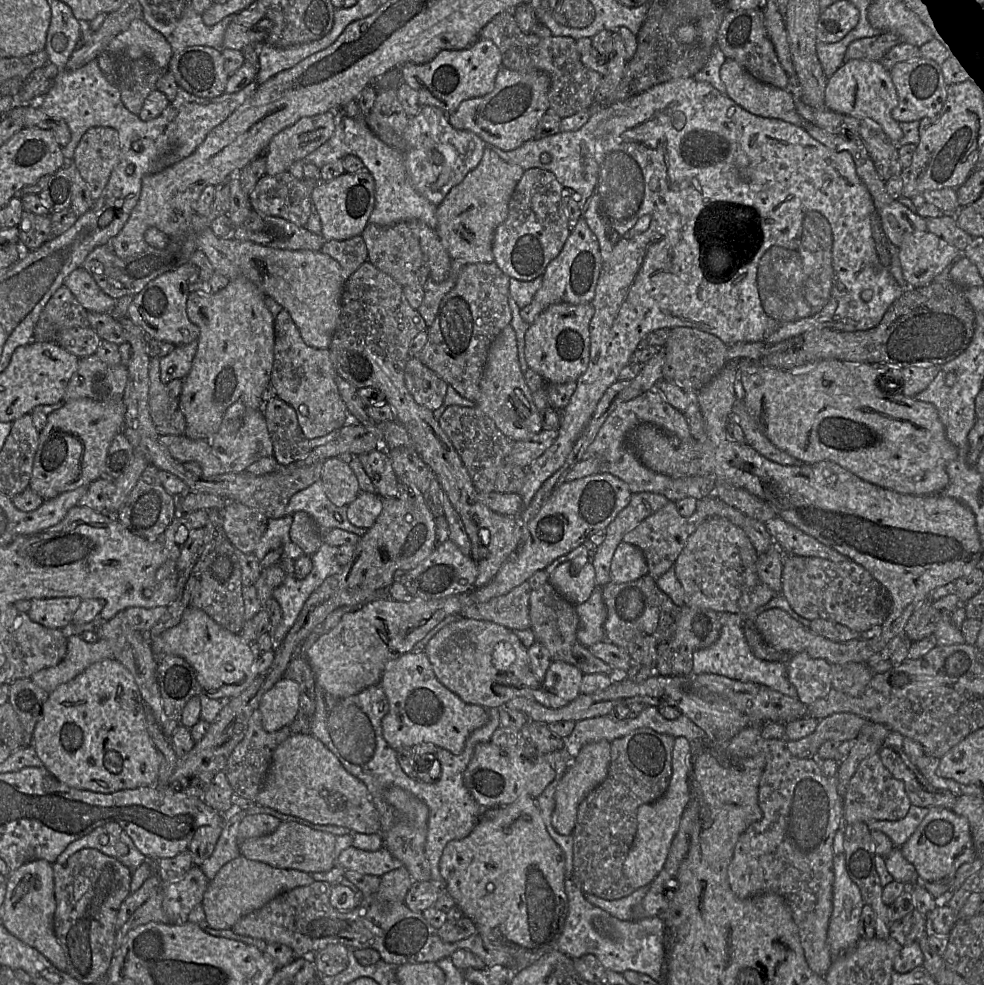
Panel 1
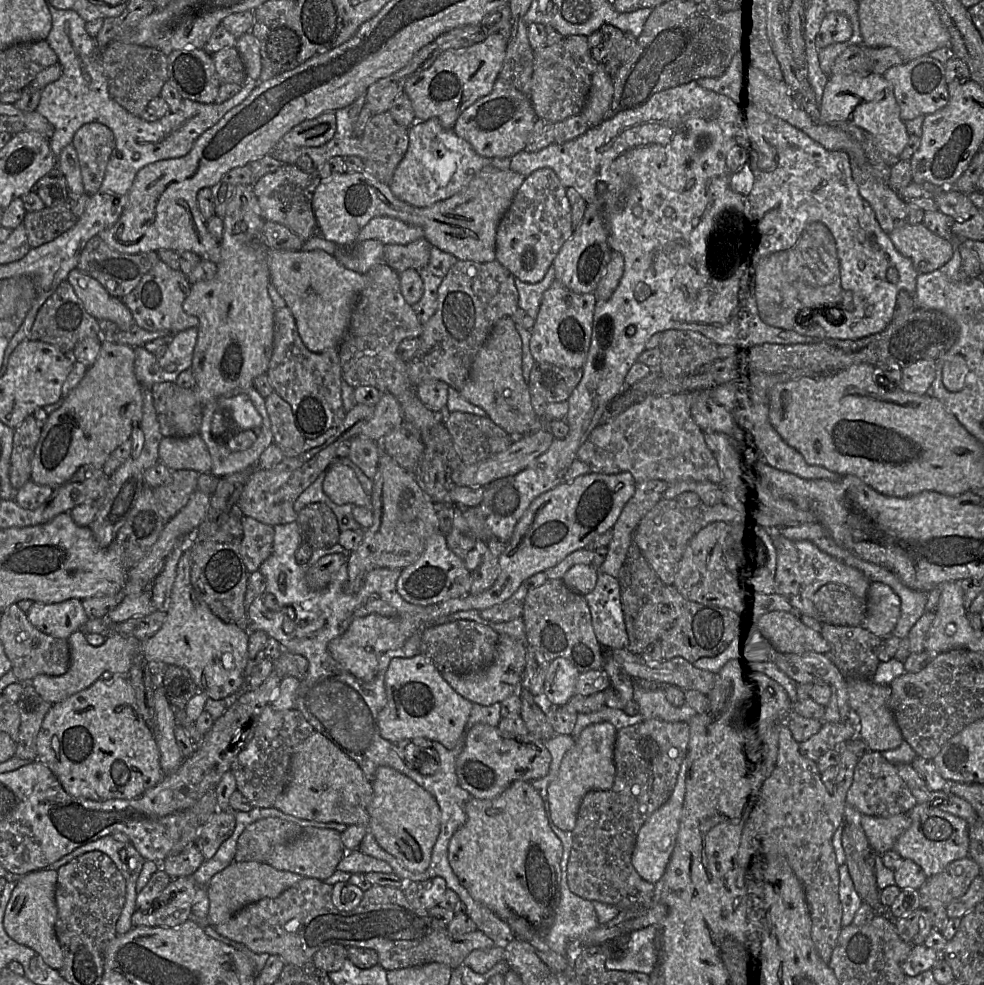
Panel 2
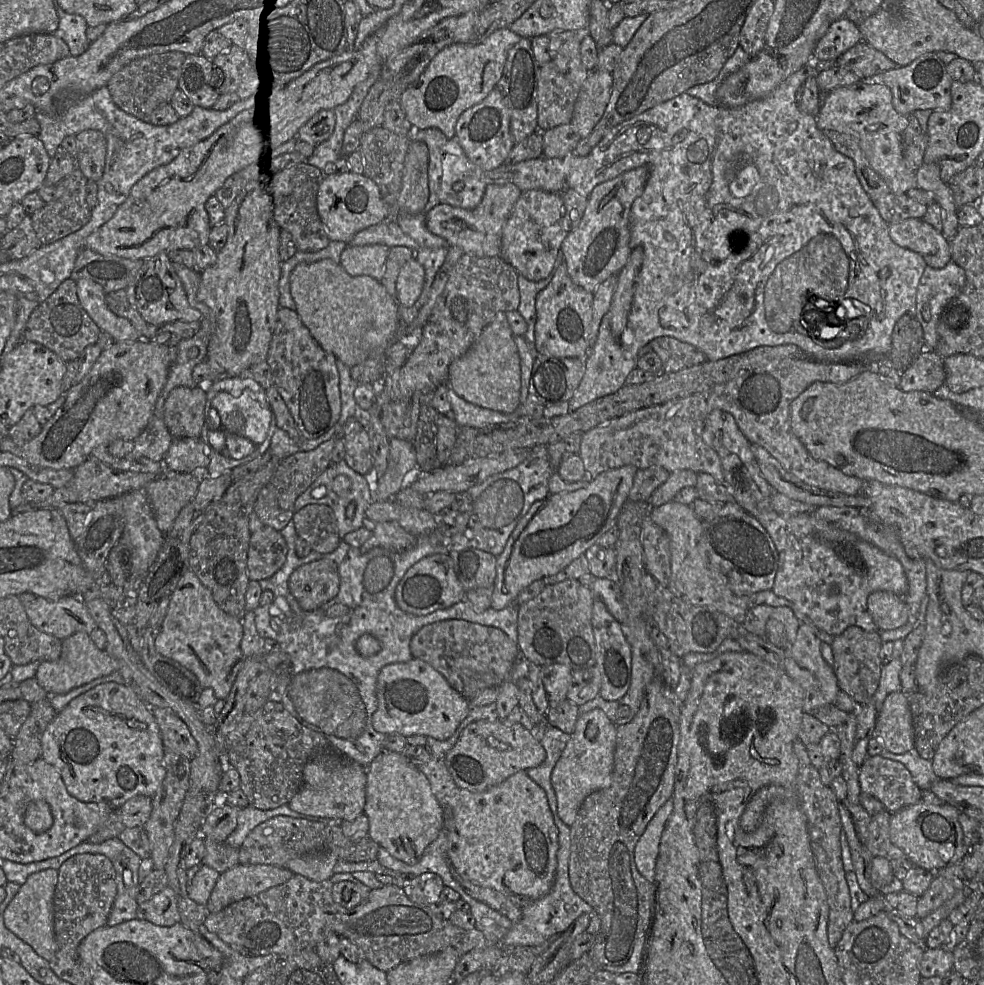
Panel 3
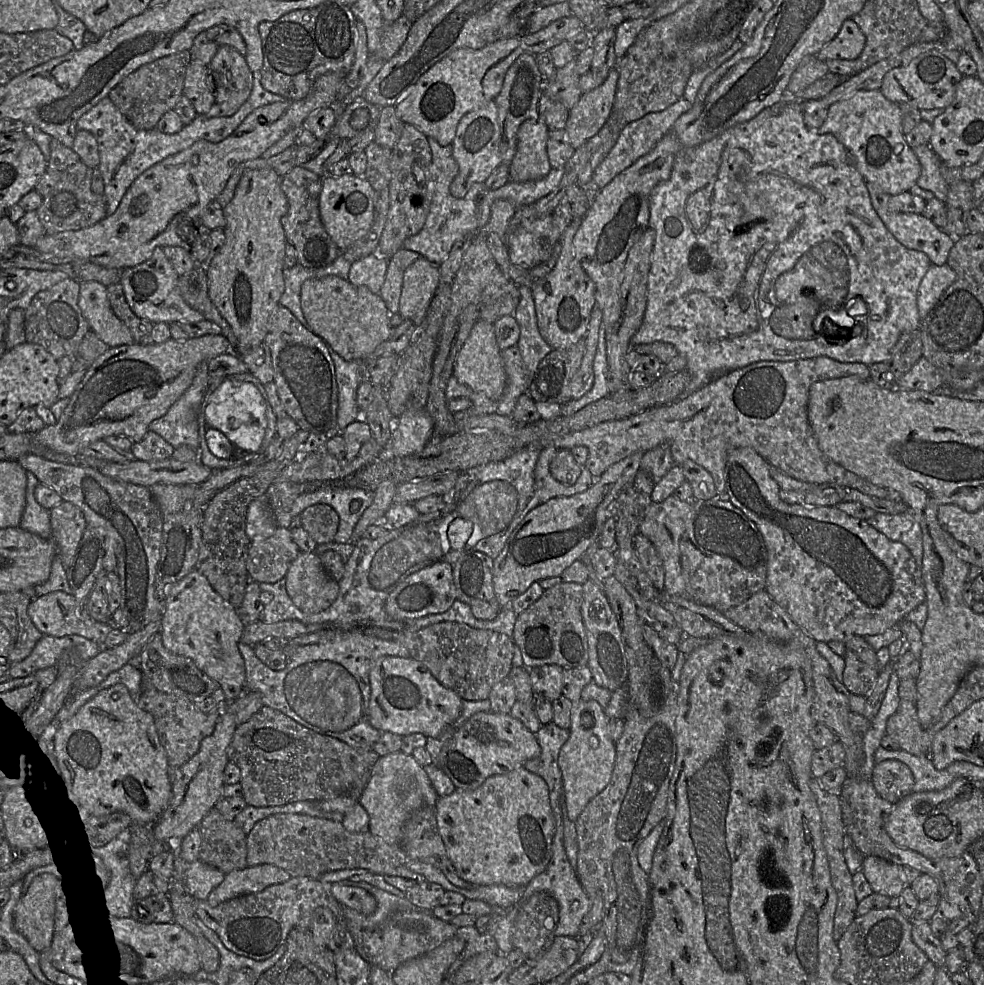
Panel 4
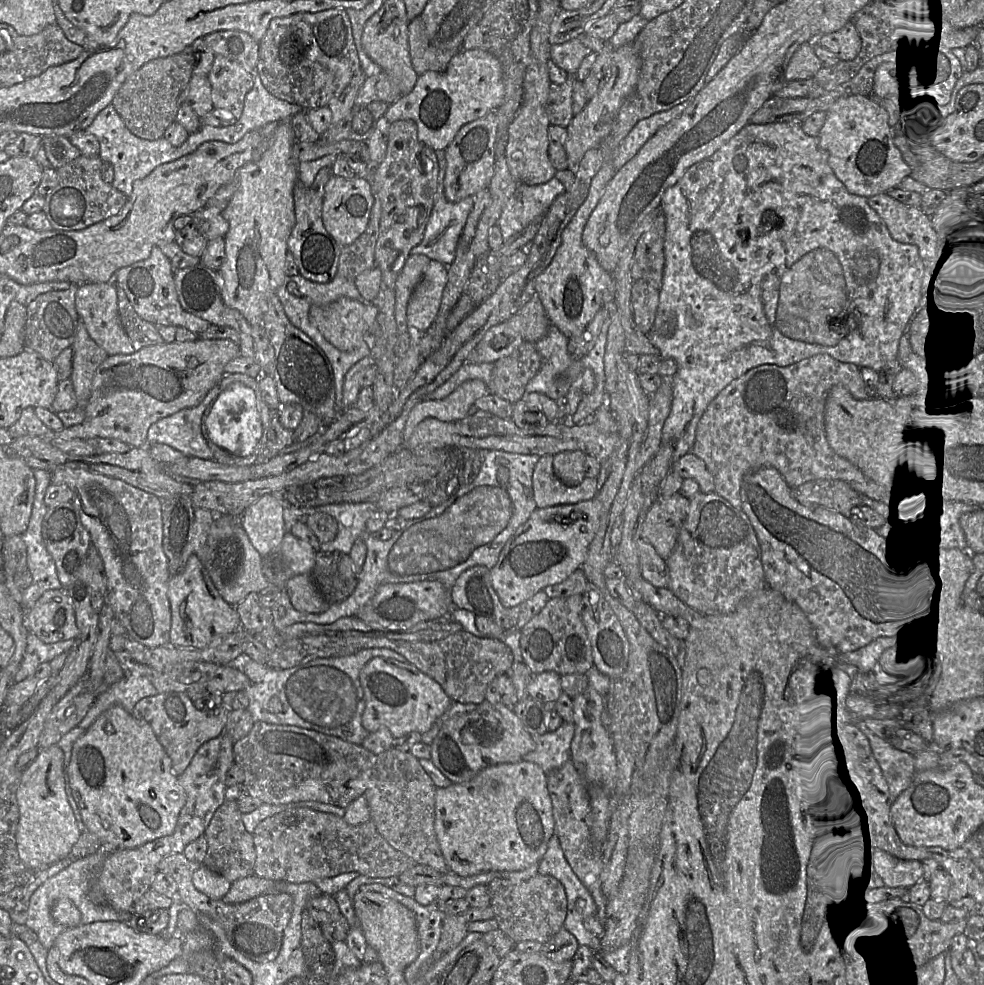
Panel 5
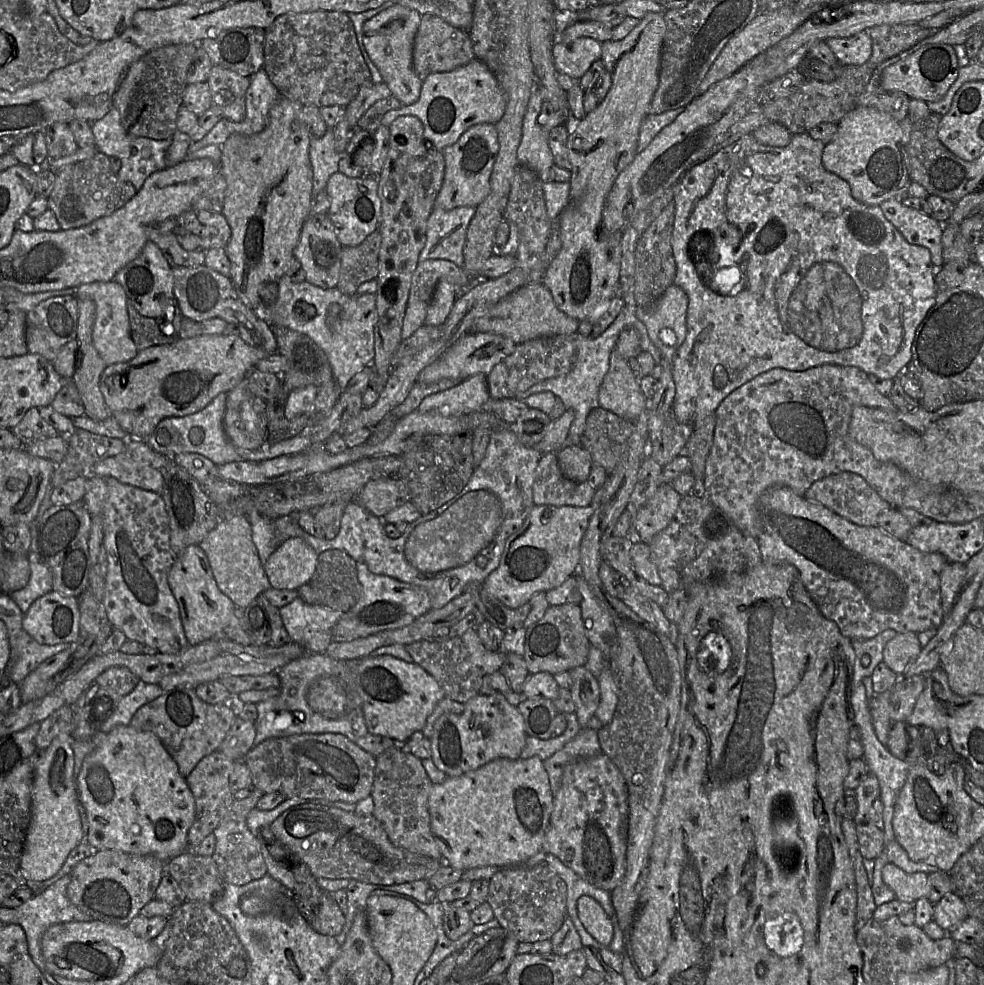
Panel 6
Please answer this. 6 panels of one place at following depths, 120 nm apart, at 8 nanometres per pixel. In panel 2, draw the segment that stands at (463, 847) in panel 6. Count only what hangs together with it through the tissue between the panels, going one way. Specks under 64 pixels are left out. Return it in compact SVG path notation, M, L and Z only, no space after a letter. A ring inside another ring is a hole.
M516 780L512 782L509 787L499 796L491 799L479 799L472 797L465 805L467 820L452 836L448 845L448 860L449 864L457 876L460 884L469 892L471 897L491 910L500 919L506 921L511 915L517 915L532 923L535 929L539 932L546 931L553 922L555 909L560 899L560 877L561 868L560 861L563 854L563 845L560 839L552 831L549 826L548 819L545 812L544 802L538 791L531 785L530 782L523 780Z

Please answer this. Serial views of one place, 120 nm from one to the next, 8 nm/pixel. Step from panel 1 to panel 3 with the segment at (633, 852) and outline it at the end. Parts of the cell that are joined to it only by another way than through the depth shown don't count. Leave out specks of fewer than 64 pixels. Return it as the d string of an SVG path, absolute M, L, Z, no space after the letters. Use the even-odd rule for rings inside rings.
M669 799L649 822L635 846L634 861L637 870L646 880L652 883L655 882L661 837L673 808L673 799Z

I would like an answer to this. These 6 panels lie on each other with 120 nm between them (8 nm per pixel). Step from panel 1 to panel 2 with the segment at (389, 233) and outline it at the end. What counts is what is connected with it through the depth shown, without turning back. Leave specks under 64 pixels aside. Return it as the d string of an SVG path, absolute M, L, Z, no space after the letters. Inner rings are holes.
M422 237L408 244L385 244L383 261L397 273L406 269L421 269L430 259L432 244Z

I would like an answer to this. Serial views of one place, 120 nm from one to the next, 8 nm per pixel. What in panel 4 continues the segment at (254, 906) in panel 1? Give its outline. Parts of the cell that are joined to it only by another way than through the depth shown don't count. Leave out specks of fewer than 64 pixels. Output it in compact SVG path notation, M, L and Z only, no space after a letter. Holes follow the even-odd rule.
M271 864L235 870L225 874L223 882L210 893L207 902L215 907L242 895L262 892L267 887L285 883L290 878L285 870Z

